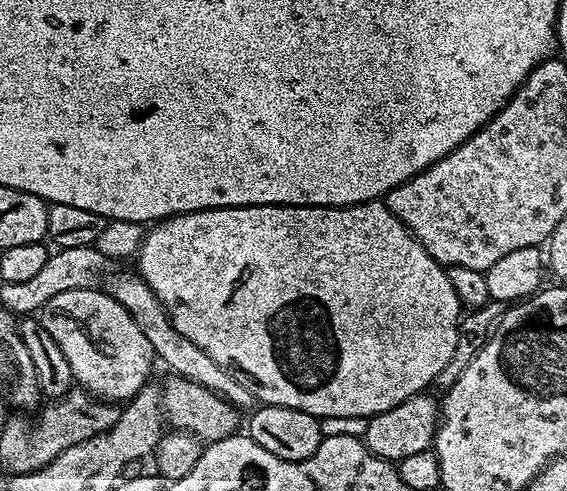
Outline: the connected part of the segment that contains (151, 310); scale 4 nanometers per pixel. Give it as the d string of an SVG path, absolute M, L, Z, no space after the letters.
M110 271L104 277L103 291L111 298L118 300L123 306L123 310L127 310L127 314L131 314L131 318L135 318L135 322L139 326L139 330L143 330L147 342L151 342L154 357L160 363L162 360L170 368L170 373L207 386L207 390L217 392L234 408L238 410L252 409L255 397L247 390L247 386L240 384L230 372L223 370L223 366L212 361L208 354L203 354L203 350L199 350L199 346L195 346L195 342L191 342L183 334L179 334L179 330L175 330L167 310L159 302L159 298L153 293L151 286L147 286L147 282L139 274L131 274Z

